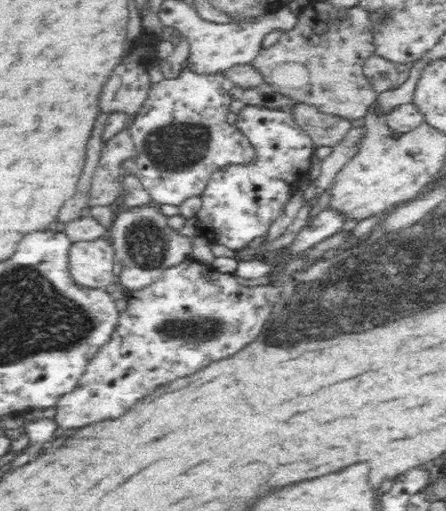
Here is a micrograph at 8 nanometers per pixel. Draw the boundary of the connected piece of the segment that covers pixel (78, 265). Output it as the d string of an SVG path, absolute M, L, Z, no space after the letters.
M108 238L72 243L68 249L68 273L80 288L105 290L109 285L119 283L113 274L115 259L116 253Z

